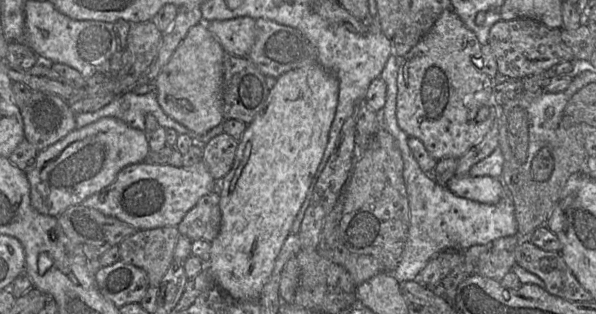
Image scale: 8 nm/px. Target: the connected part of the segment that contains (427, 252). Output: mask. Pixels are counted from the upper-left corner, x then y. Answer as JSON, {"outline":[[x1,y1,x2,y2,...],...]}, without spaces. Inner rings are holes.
{"outline":[[392,54,383,68,380,78,387,86,386,102,380,113,380,127,384,127,395,139,403,159,403,177,409,202,409,230,407,242,397,269,392,273,402,285,409,281,417,281,420,272,438,253,445,250,464,252,473,246,490,246,494,241,518,234,518,224,514,214,514,203,506,188,502,198,496,204,483,204,454,195,445,186,439,185,430,174,426,174,418,165,409,145,407,134,399,127,396,116,397,75,400,56]]}

